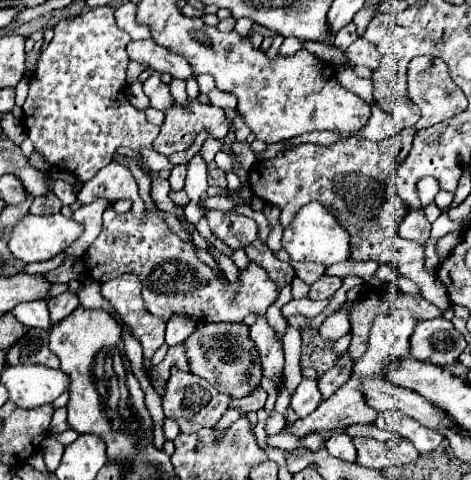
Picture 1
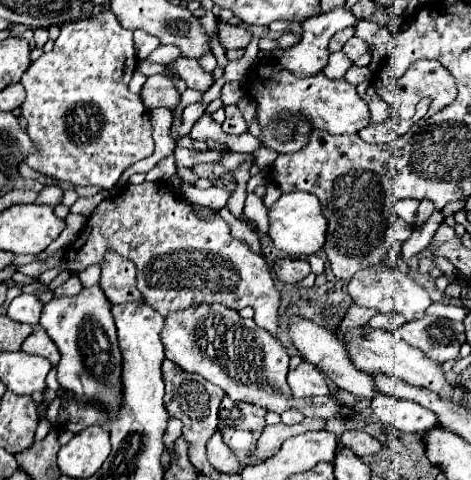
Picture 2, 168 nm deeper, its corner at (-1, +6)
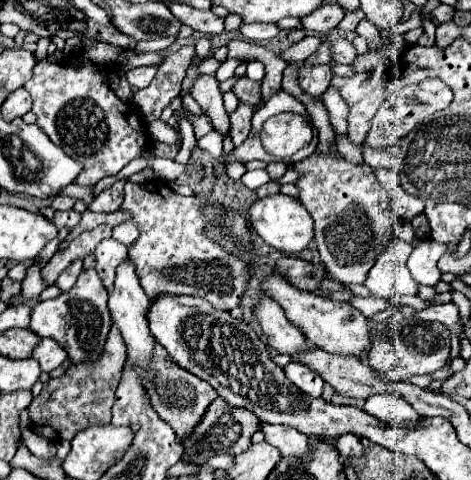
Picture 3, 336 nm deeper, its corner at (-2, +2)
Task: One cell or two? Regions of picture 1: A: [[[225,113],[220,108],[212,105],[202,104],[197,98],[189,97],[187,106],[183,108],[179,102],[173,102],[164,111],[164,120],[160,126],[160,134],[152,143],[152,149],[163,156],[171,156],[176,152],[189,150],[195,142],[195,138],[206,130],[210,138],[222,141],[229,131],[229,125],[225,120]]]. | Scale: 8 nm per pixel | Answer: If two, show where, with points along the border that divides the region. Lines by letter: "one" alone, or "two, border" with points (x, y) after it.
A: one

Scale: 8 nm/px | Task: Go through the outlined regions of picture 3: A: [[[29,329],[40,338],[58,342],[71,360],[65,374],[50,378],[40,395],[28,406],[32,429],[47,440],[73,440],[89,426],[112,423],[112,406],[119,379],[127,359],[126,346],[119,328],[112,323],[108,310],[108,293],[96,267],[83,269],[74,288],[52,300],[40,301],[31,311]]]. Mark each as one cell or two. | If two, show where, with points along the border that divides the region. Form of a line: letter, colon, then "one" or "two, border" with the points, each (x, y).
A: two, border (112, 323), (100, 355), (90, 362), (71, 364)

